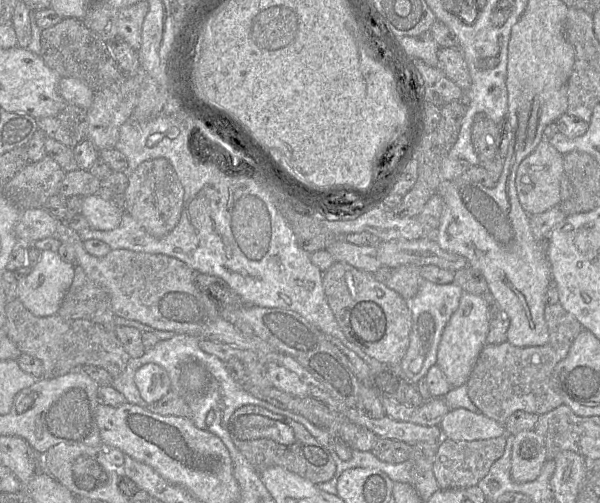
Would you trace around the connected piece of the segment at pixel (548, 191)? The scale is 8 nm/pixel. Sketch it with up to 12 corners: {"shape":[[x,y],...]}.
{"shape":[[542,139],[516,173],[529,216],[561,204],[564,155]]}

